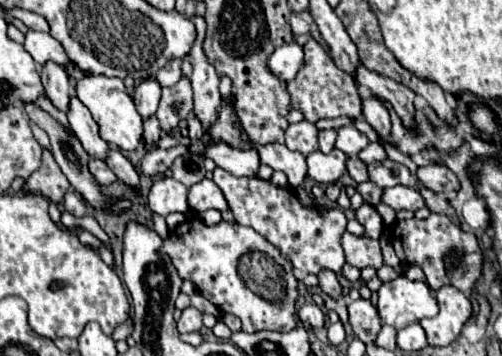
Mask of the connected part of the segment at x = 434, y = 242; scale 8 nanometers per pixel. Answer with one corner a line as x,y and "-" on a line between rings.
431,212
425,220
397,220
393,226
391,242
395,254
403,264
417,264
427,276
431,290
439,290
447,284
455,286
461,292
471,292
483,272
483,252
479,248
477,236
455,226
445,214

